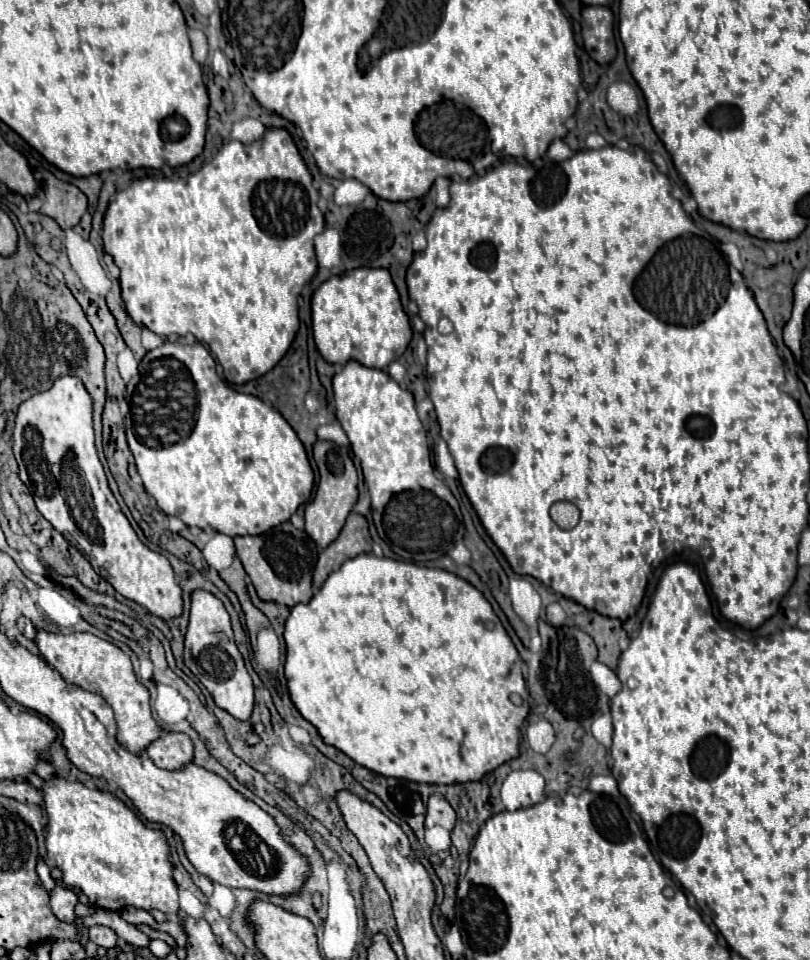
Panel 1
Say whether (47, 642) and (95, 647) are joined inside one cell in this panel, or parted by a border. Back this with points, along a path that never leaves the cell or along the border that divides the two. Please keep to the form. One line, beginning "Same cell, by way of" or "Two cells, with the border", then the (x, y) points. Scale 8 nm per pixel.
Same cell, by way of (76, 656)

